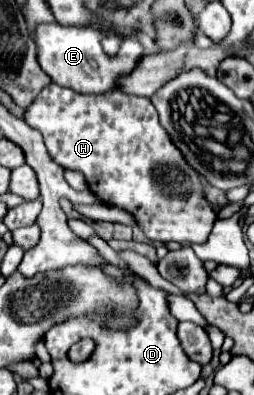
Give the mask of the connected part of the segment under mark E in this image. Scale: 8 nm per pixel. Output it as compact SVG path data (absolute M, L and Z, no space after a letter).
M59 23L35 27L37 59L41 69L51 77L51 81L69 87L79 93L105 93L113 91L117 77L129 73L143 55L143 47L135 37L125 37L121 49L115 57L105 55L101 47L103 35L91 27L63 27Z

